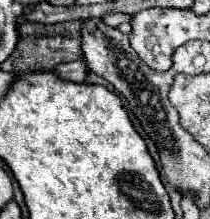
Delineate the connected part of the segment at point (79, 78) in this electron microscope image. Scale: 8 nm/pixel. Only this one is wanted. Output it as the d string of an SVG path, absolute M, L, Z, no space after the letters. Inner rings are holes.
M71 61L71 63L61 63L59 67L53 69L57 75L61 75L63 79L69 79L69 81L77 81L77 83L83 83L89 73L89 67L85 65L85 61Z

